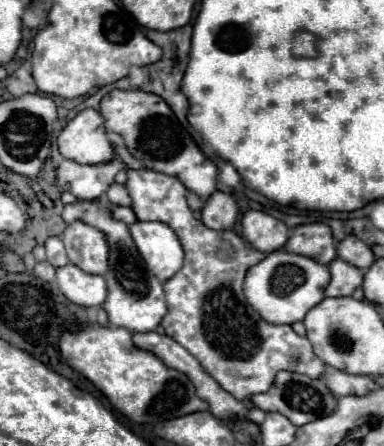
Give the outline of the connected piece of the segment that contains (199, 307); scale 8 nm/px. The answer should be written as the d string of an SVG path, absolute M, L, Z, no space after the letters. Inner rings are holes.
M150 168L128 170L124 186L136 218L168 224L184 248L182 270L164 282L168 304L168 314L162 320L164 332L198 358L202 368L212 374L226 392L238 400L248 400L254 394L270 390L276 374L282 370L310 378L322 378L322 374L326 374L328 366L312 352L308 338L298 336L288 324L278 326L262 320L248 304L242 290L246 270L262 262L266 254L248 246L234 230L216 232L196 220L186 204L186 188L174 176ZM230 382L238 382L238 388L230 390Z

